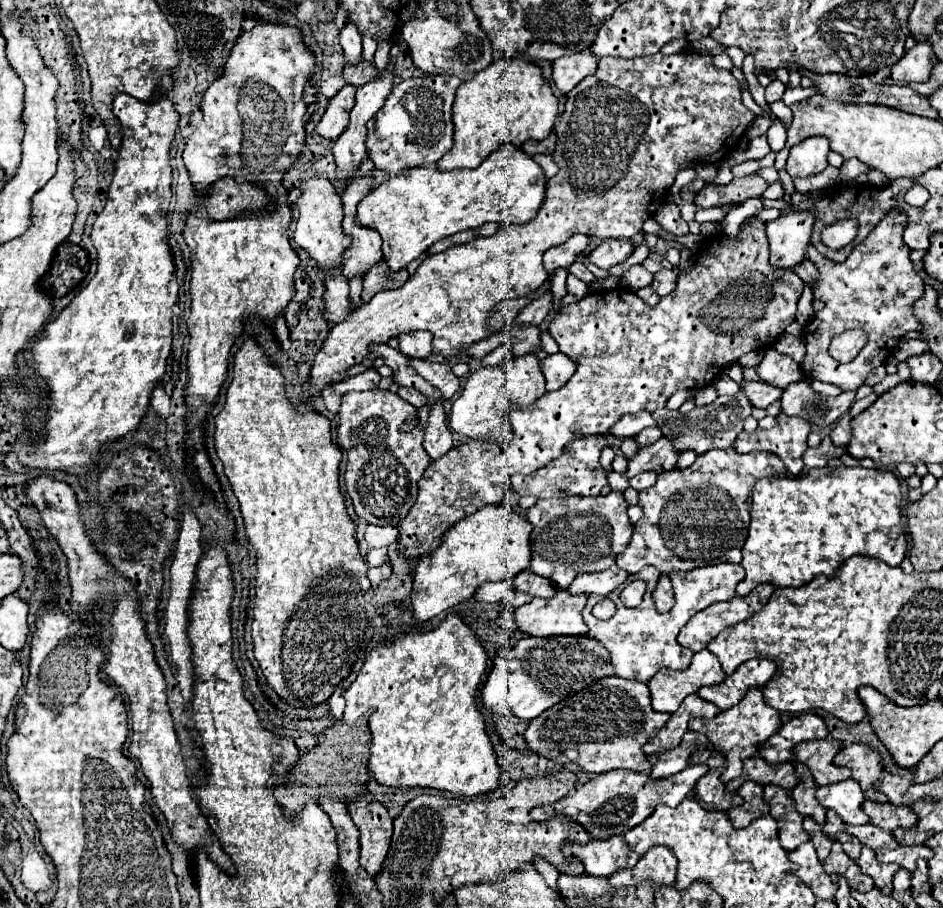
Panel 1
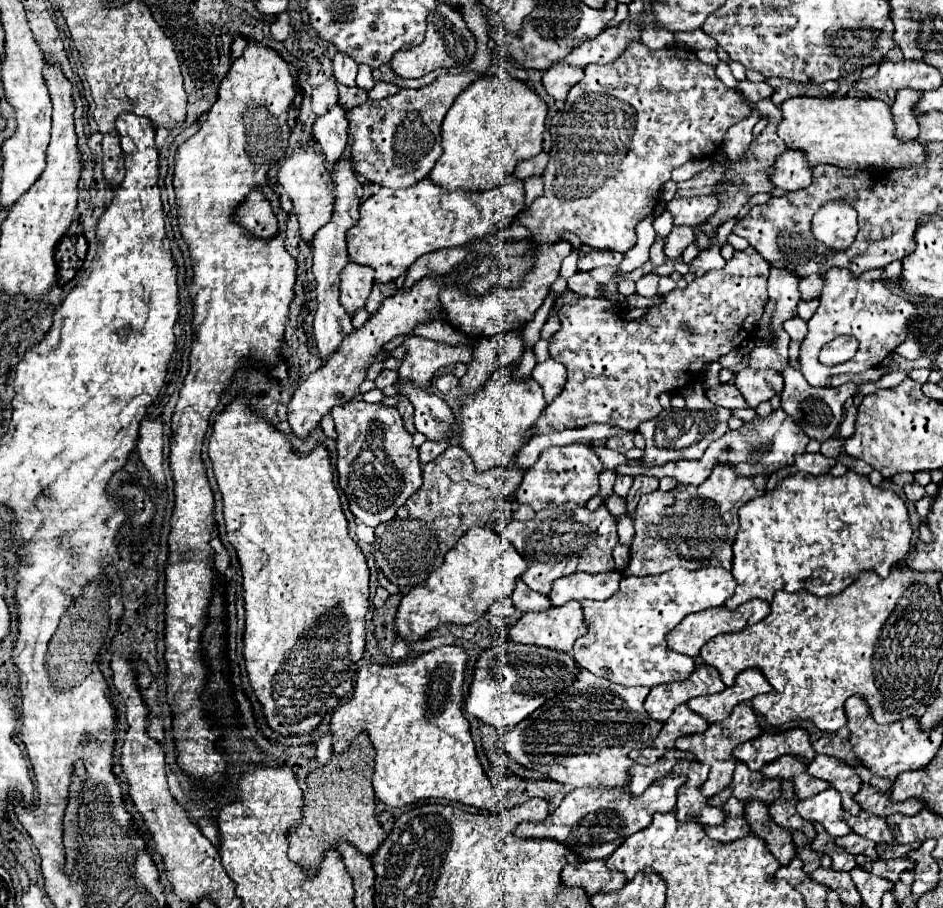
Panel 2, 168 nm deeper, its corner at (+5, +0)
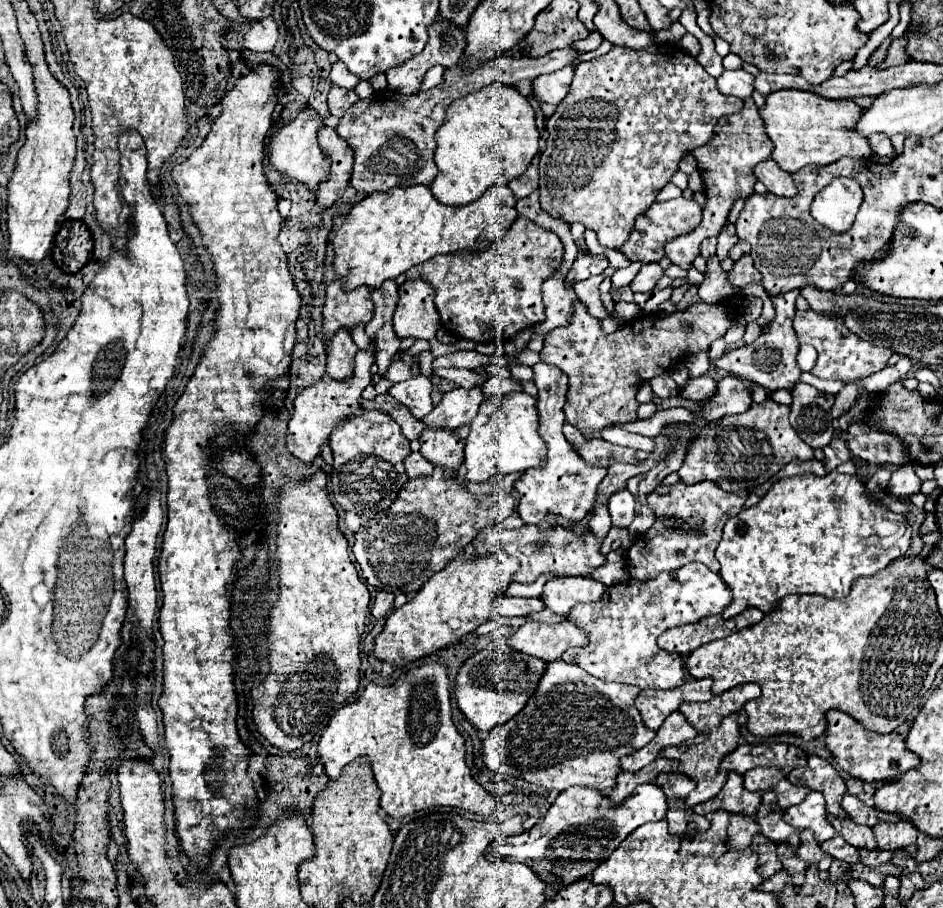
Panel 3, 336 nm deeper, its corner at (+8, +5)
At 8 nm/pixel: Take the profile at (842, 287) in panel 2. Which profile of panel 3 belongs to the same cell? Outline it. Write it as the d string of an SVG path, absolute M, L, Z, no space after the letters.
M796 311L794 331L800 343L808 343L818 351L818 361L810 373L820 379L832 379L832 381L842 381L842 383L864 379L884 369L892 355L892 351L888 351L886 347L874 347L872 343L852 335L844 327L844 323L840 323L840 319L828 319L828 315L814 315L814 311Z

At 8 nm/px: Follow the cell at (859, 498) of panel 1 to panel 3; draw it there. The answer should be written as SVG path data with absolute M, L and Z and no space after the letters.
M836 471L824 475L824 477L816 477L816 475L796 475L796 477L782 477L780 481L776 481L770 491L764 495L764 499L760 503L756 503L754 507L746 509L746 511L740 511L736 517L728 519L728 523L724 525L724 537L716 549L716 559L720 561L720 577L722 581L728 585L728 589L732 591L732 603L730 607L722 613L724 619L732 619L736 615L740 615L742 611L754 607L754 609L760 609L762 613L772 613L776 611L774 607L778 607L776 603L780 603L780 599L784 599L786 595L792 595L792 593L816 593L816 595L824 595L828 599L840 599L840 597L846 597L852 589L852 583L858 579L858 577L864 577L864 575L874 575L878 571L882 571L890 561L902 557L908 547L910 547L910 535L912 535L912 527L910 523L906 521L904 515L900 513L892 513L888 511L886 507L880 507L878 503L872 503L866 495L864 495L864 489L866 485L856 477L856 475L840 475Z

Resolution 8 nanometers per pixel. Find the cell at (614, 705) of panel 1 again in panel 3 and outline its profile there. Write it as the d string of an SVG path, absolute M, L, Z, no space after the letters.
M560 659L552 661L546 665L526 707L504 723L504 727L494 727L488 739L482 741L482 759L492 773L520 777L544 791L566 791L568 787L578 785L608 795L616 785L616 775L620 773L620 757L642 749L656 735L644 727L640 713L634 707L638 693L638 687L600 681L576 665L568 665Z

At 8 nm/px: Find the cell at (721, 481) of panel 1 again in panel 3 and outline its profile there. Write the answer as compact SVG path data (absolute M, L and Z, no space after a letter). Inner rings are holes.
M678 481L668 487L666 485L658 487L652 495L648 495L648 505L656 513L656 523L644 535L636 537L626 553L630 577L638 581L650 581L664 571L676 571L692 561L704 563L710 571L718 573L720 563L716 561L714 551L722 539L722 527L730 517L742 511L746 497L748 497L746 491L726 493L716 483L708 481L696 485L684 485ZM666 517L676 517L682 523L674 529L666 529L662 523Z

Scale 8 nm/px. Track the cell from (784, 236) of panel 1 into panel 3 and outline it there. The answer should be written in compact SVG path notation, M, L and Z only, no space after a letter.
M788 291L788 295L778 295L776 299L772 299L774 309L776 309L776 317L774 321L770 321L764 327L764 333L750 345L744 345L742 349L732 349L728 353L724 353L720 359L714 359L712 365L716 369L724 369L732 375L740 375L746 377L762 387L766 387L768 391L778 391L778 389L790 389L800 381L800 367L796 363L796 353L800 349L800 341L796 337L796 331L792 327L794 321L794 301L798 297L800 291Z

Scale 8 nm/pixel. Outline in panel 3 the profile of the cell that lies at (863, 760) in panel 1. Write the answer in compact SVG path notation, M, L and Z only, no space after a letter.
M812 755L808 757L806 767L792 769L786 777L792 785L808 787L810 791L820 791L826 799L826 811L838 819L846 817L844 811L840 811L840 799L846 793L846 785L844 779L828 761L824 761L818 755Z

